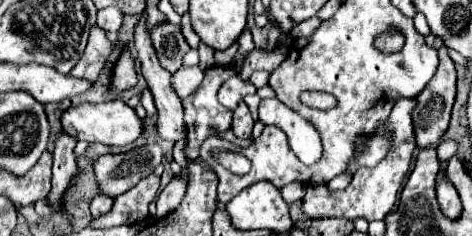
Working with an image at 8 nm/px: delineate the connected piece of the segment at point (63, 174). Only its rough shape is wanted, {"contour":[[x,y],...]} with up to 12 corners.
{"contour":[[66,132],[56,142],[52,192],[48,202],[60,198],[78,172],[72,152],[76,140]]}

